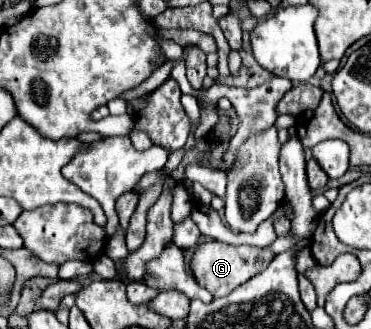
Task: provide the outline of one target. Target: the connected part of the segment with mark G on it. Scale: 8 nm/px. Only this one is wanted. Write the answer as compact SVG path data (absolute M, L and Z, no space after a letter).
M206 241L196 247L190 267L192 267L198 283L202 283L202 287L206 285L206 289L214 297L224 297L224 295L232 293L244 281L254 277L258 271L262 271L266 267L266 263L270 263L270 259L272 259L272 253L268 249L250 247L250 245L228 245L228 243L220 243L220 241Z

